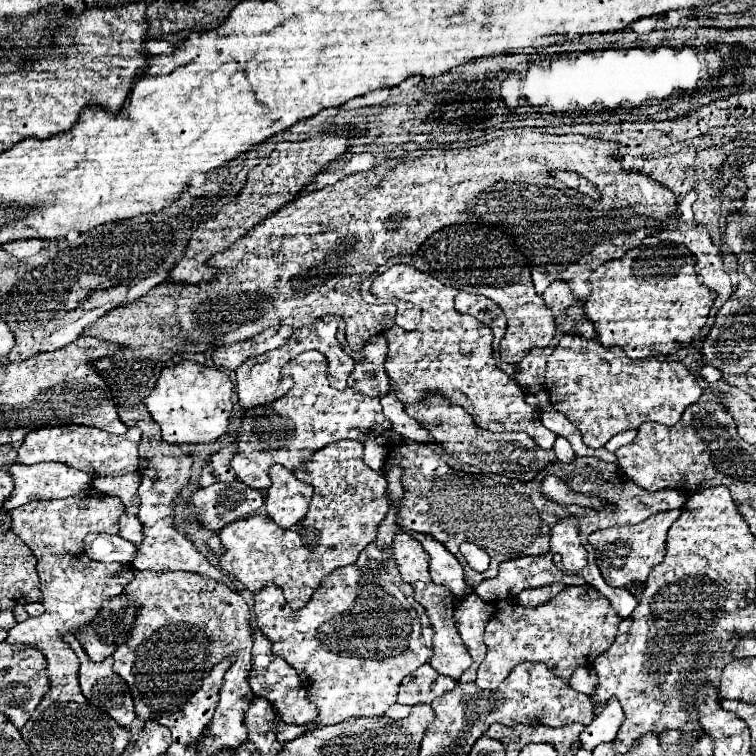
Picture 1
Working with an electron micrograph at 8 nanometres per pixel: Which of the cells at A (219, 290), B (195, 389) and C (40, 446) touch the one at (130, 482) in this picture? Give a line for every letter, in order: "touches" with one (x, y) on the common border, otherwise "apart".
A: touches (137, 491)
B: apart
C: touches (114, 476)

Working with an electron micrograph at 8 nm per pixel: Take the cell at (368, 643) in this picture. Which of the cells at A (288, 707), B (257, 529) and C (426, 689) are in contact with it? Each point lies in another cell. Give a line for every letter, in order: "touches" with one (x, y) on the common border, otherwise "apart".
A: touches (293, 669)
B: touches (338, 567)
C: touches (406, 675)

